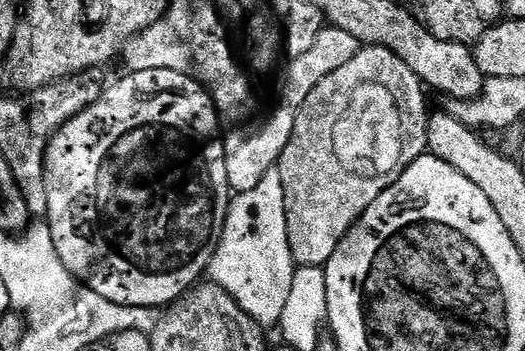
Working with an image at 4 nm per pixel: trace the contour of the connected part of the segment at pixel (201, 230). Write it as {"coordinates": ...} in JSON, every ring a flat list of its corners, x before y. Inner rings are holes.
{"coordinates":[[169,70,135,71,126,73,125,76,126,78,119,79,114,86,106,85,99,100,91,104,91,108,79,112,79,116,75,116,50,140,45,153,45,218,51,228,51,240,55,240,55,252,59,252,59,260,78,282,99,292,103,300,111,300,115,304,139,308,169,308,178,300,184,299,202,281,201,277,206,277,211,260,221,243,225,217,231,201,222,141,223,130,217,127,219,114,214,102,205,87,194,77]]}

